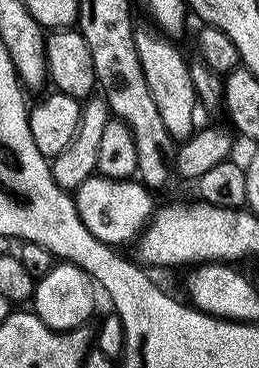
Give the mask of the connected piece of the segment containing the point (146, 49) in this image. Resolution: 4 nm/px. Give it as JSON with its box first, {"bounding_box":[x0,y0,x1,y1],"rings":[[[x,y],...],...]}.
{"bounding_box":[135,26,200,142],"rings":[[[142,26],[135,29],[137,55],[140,56],[150,94],[154,98],[166,130],[176,142],[185,142],[198,130],[196,116],[198,110],[200,111],[200,101],[192,82],[189,61],[161,31],[149,29]]]}

